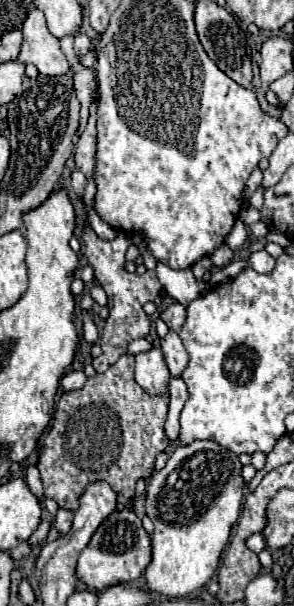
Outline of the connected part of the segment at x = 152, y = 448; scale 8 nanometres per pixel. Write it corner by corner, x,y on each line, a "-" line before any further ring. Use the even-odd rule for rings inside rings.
122,355
114,365
108,367
106,373
96,373
94,377
88,377
86,385
82,389
76,389
76,391
66,391
62,393
58,405
56,405
56,413
54,413
54,419
52,419
52,425
50,429
44,433
42,437
42,443
40,443
40,459
38,459
38,469
40,469
40,477
42,477
42,483
44,483
44,497
48,499
54,499
62,509
68,509
68,511
76,511
78,505
80,505
80,497
82,493
86,491
86,487
90,483
96,483
96,481
106,481
116,493
124,493
124,497
132,499
134,497
134,485
136,481
142,477
142,479
150,479
150,475
154,473
154,461
156,461
156,455
166,451
170,441
168,437
164,435
164,415
168,411
168,397
152,397
148,395
136,381
134,381
134,355

